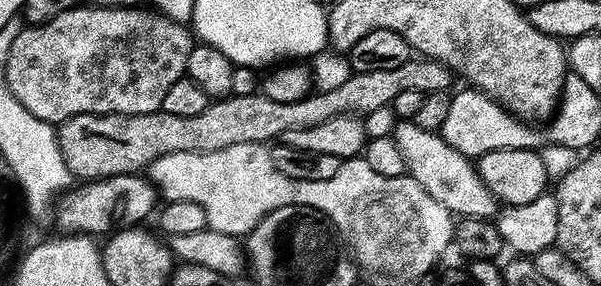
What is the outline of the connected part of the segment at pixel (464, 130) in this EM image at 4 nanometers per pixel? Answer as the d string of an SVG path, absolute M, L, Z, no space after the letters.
M466 90L451 95L449 117L445 117L445 125L441 129L443 139L453 149L457 149L457 153L478 157L497 149L535 149L540 146L538 143L542 141L543 135L534 131L530 122L511 114L482 91Z

